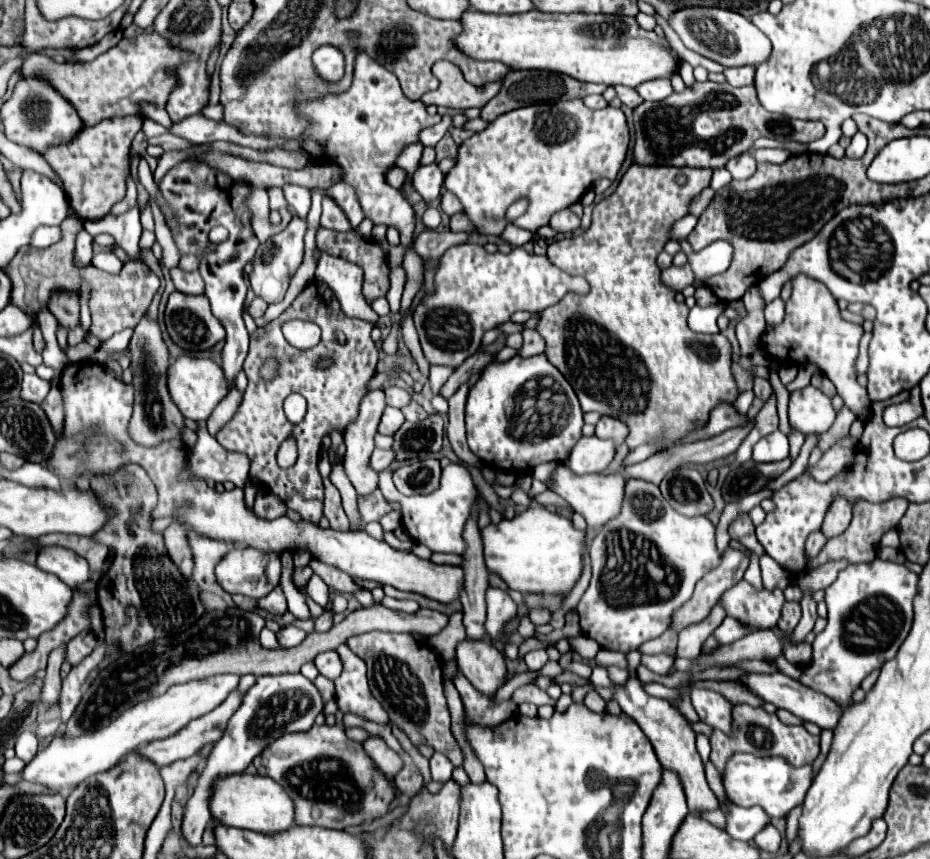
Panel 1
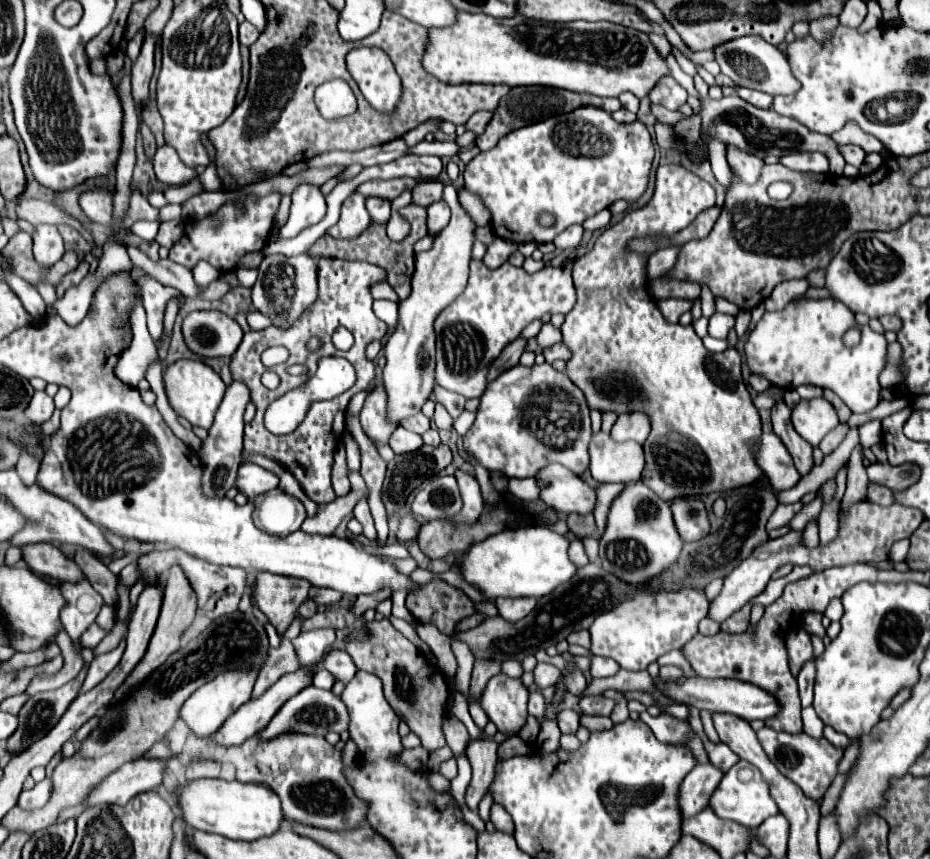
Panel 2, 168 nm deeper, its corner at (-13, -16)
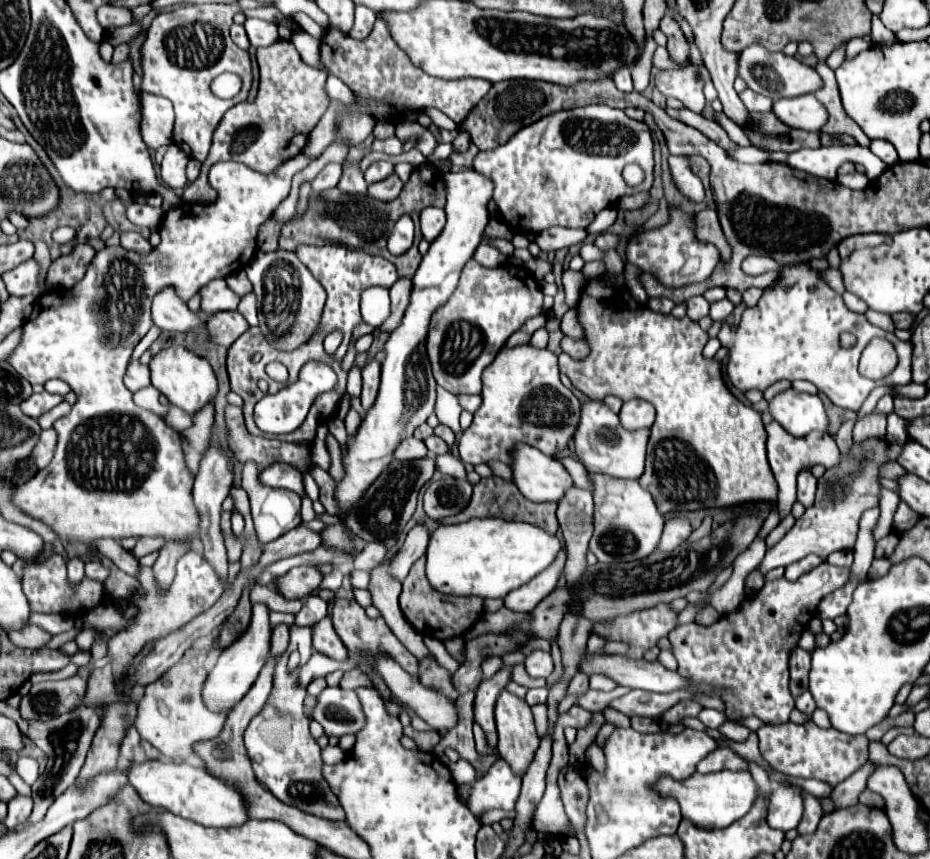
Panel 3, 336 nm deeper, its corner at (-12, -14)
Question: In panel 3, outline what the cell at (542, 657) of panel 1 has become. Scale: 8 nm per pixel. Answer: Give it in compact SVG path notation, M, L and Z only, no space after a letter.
M532 650L526 658L524 658L524 668L532 678L548 678L554 670L552 664L552 656L550 652L542 652L542 650Z

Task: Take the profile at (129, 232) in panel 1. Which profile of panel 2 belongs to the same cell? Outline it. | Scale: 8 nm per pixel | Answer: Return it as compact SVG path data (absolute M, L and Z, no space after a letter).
M133 270L133 280L137 282L137 286L141 288L141 298L143 298L143 306L147 310L147 326L149 326L149 334L153 338L153 342L157 342L163 334L163 310L169 298L179 296L181 304L183 304L183 296L177 294L175 288L163 286L161 282L157 282L153 276L149 276L143 270Z

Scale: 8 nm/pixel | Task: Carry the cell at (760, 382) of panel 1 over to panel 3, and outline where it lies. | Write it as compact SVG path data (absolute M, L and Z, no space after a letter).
M810 470L800 472L798 476L798 502L802 502L806 508L814 504L814 492L816 492L816 478L810 474Z

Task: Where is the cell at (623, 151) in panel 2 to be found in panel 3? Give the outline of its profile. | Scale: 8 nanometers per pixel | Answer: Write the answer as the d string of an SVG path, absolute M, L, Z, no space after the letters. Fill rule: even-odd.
M604 104L582 106L574 110L562 110L550 116L540 118L538 122L522 128L514 134L504 146L498 146L492 152L478 152L474 160L474 168L480 174L486 174L494 182L494 202L500 208L502 220L514 228L516 232L542 232L552 226L566 228L588 228L594 216L614 206L622 196L630 196L636 192L648 192L654 182L654 140L646 122L632 120L624 114L624 110L616 110ZM626 164L638 164L646 180L630 188L622 180L622 168Z

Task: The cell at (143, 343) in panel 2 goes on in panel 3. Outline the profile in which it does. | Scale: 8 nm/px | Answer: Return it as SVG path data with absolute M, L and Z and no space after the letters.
M138 360L130 362L128 370L126 370L126 376L124 376L124 384L132 392L136 392L140 388L146 388L150 384L150 370L148 370L148 366L142 366Z

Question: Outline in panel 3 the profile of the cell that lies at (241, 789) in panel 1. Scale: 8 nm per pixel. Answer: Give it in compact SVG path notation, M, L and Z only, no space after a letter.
M146 760L146 762L130 762L126 774L128 774L128 782L136 788L140 798L154 808L164 808L176 816L212 828L240 826L244 820L248 820L240 790L236 792L232 784L226 784L210 776L204 768L194 768L190 764L162 762L162 760Z

